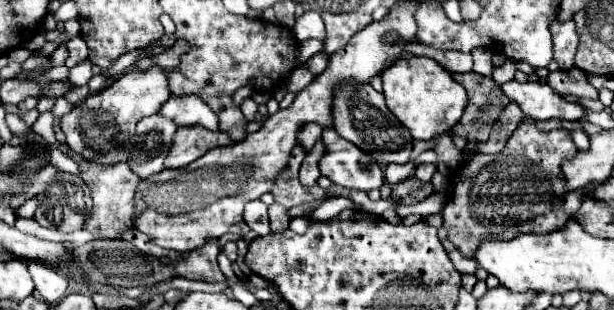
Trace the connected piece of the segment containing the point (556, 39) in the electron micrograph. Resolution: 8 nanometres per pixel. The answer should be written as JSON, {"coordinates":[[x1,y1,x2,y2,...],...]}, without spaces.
{"coordinates":[[555,18,549,26,553,34,553,52,555,52,555,62,561,66,561,70,571,70,573,68,573,56,579,44,577,32,575,32,575,22,567,20,561,22]]}

